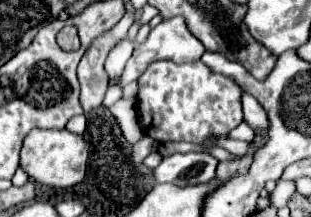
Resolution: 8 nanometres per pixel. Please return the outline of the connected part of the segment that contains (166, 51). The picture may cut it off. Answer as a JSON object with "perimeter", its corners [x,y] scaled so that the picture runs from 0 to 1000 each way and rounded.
{"perimeter":[[[547,83],[547,92],[521,92],[502,129],[489,129],[489,147],[476,157],[476,184],[450,212],[431,221],[431,249],[424,267],[412,276],[399,332],[379,350],[379,359],[360,359],[354,387],[373,387],[373,396],[405,396],[431,369],[444,369],[457,350],[457,332],[502,276],[559,276],[559,286],[624,286],[624,276],[643,276],[643,258],[656,249],[656,212],[650,194],[611,157],[592,83]]]}

